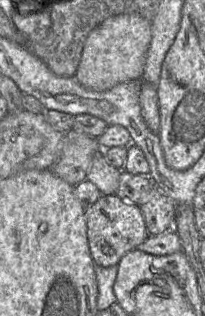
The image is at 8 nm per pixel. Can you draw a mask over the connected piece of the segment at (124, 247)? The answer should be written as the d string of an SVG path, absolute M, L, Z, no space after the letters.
M101 195L86 209L87 238L96 266L117 265L129 251L137 249L149 236L140 206L123 201L117 195Z

